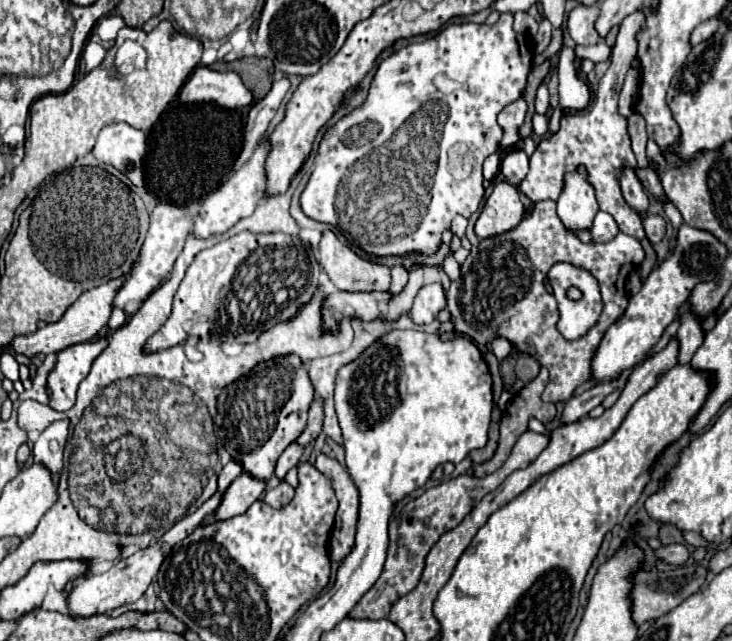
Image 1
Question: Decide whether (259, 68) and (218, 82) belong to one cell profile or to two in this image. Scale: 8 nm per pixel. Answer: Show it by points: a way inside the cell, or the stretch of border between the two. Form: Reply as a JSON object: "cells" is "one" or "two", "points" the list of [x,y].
{"cells":"two","points":[[212,67],[215,70],[221,72],[225,70],[235,71],[242,78],[244,85],[252,92],[254,103]]}

